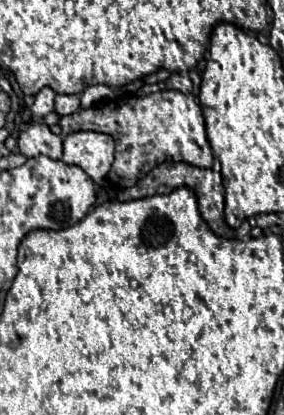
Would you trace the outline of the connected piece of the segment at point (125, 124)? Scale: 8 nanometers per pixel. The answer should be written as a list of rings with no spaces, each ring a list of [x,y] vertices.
[[[157,91],[147,97],[117,97],[103,107],[79,109],[73,115],[61,117],[59,127],[63,137],[83,129],[115,137],[117,149],[113,173],[125,181],[121,183],[123,187],[135,185],[163,161],[183,161],[195,167],[213,165],[213,151],[207,141],[201,107],[195,103],[193,95],[183,95],[179,91]]]

